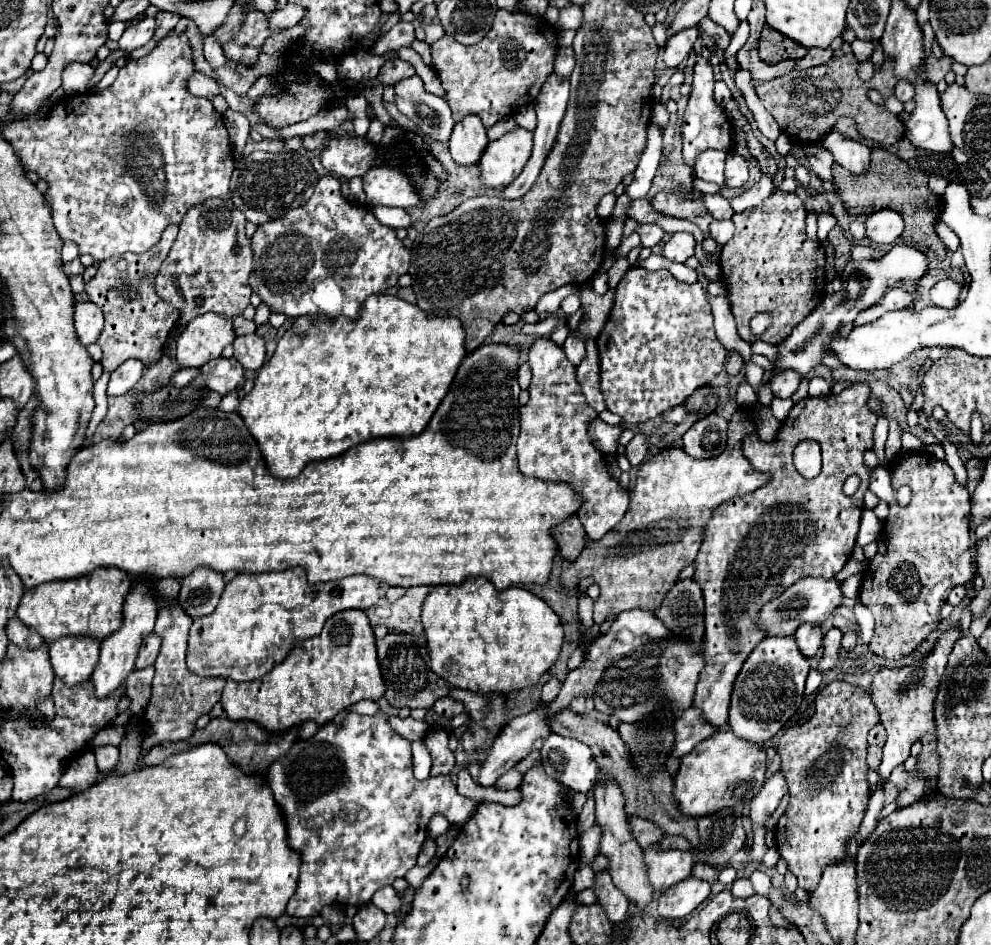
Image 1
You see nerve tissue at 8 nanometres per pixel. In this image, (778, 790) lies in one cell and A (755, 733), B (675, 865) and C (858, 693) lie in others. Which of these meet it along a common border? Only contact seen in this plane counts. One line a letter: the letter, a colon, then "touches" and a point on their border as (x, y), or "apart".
A: apart
B: apart
C: touches (784, 778)

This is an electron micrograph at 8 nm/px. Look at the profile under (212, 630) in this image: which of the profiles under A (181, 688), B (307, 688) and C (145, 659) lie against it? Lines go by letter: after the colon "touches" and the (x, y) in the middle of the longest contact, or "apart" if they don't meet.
A: touches (186, 663)
B: touches (295, 647)
C: apart

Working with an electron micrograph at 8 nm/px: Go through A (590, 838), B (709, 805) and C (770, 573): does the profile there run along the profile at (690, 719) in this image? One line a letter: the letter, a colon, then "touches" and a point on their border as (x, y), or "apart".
A: apart
B: touches (696, 744)
C: touches (705, 717)

